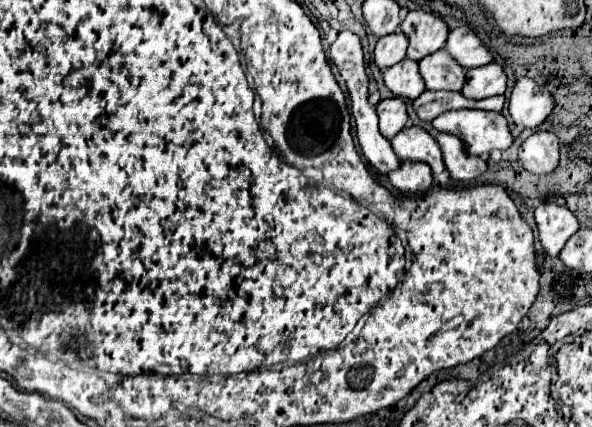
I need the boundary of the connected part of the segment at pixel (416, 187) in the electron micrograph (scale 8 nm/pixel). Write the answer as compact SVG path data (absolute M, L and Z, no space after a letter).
M401 162L401 168L389 174L391 184L403 194L423 194L433 184L431 168L425 162Z

